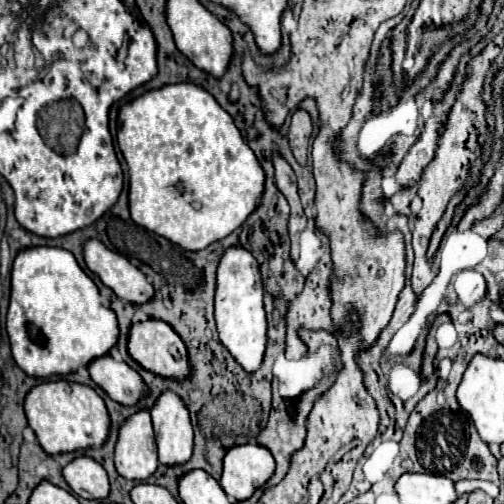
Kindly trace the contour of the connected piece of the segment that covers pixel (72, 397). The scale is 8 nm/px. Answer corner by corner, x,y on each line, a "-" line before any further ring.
49,381
31,389
25,399
25,413
29,427
35,431
39,445
49,453
73,453
89,447
101,447
111,429
111,419
103,399
87,385

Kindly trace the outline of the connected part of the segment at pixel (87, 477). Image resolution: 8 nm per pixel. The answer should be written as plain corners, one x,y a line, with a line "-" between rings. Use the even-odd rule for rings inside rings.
77,457
63,469
63,477
71,491
83,499
107,499
109,479
105,469
91,457

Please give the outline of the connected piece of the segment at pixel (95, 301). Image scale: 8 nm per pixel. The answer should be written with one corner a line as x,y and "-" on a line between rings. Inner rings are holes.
29,247
17,253
11,269
11,301
7,335
15,363
29,375
49,379
87,367
117,345
119,323
113,309
101,303
93,279
79,267
71,251
61,247

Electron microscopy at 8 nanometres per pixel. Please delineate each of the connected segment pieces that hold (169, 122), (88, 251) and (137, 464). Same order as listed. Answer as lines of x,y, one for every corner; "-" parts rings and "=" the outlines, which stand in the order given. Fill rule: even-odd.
175,83
149,91
119,111
119,123
117,143
129,167
129,209
137,225
169,237
187,251
199,251
233,233
257,209
265,189
265,171
231,115
205,89
-
193,203
199,203
199,209
=
91,239
85,243
83,257
87,267
123,301
143,305
153,299
155,289
147,275
129,263
123,255
109,251
101,241
=
139,411
131,415
119,431
115,469
125,479
145,481
155,473
157,467
157,445
149,411

